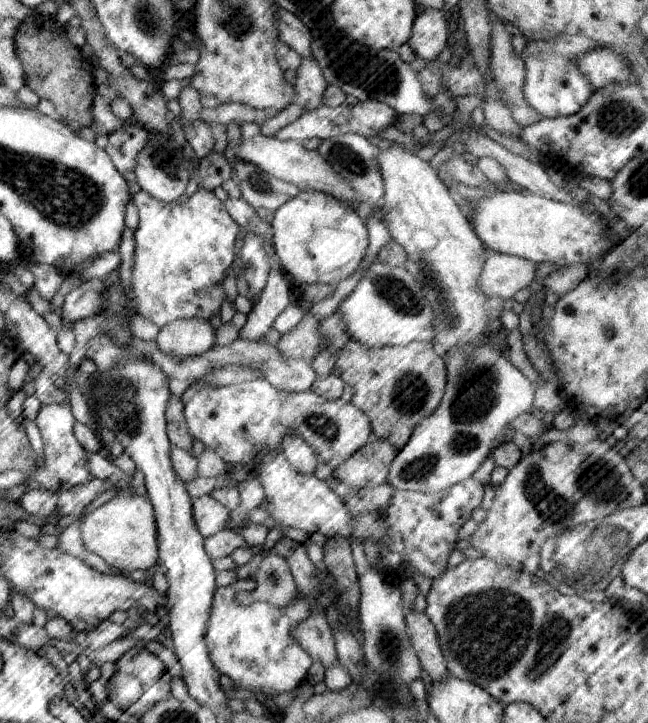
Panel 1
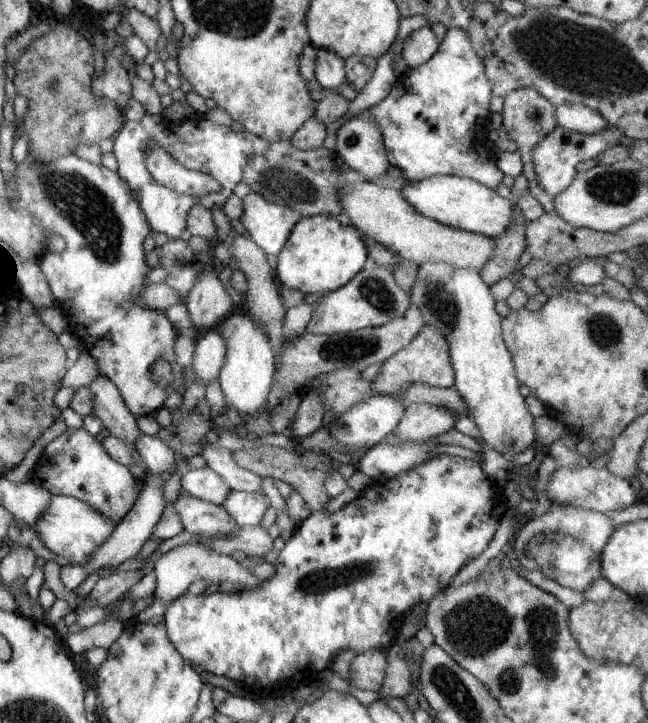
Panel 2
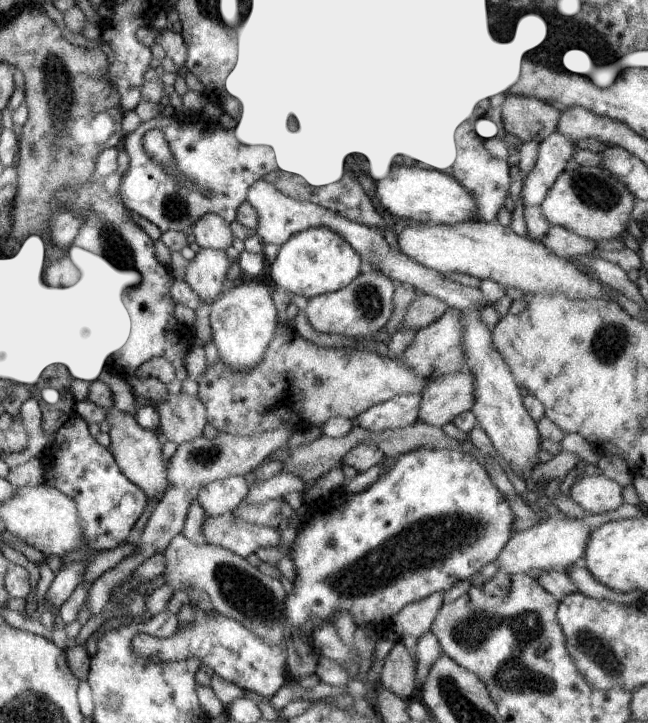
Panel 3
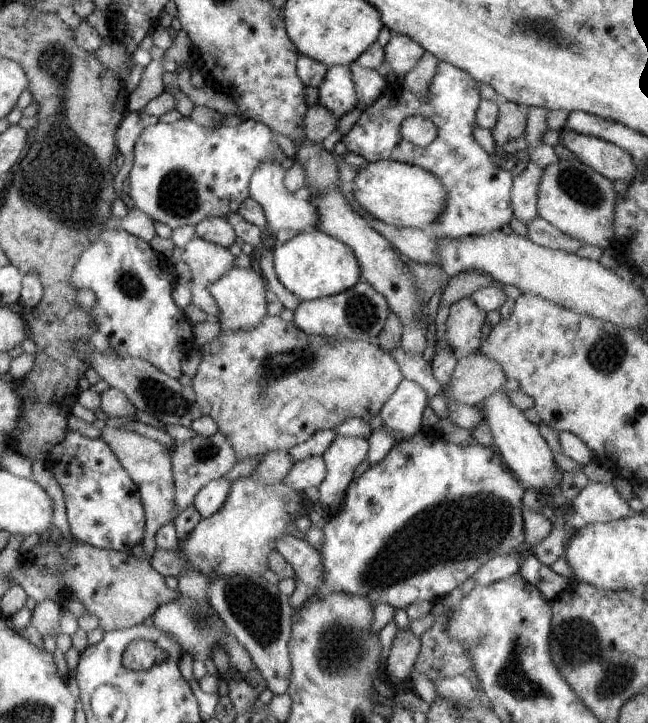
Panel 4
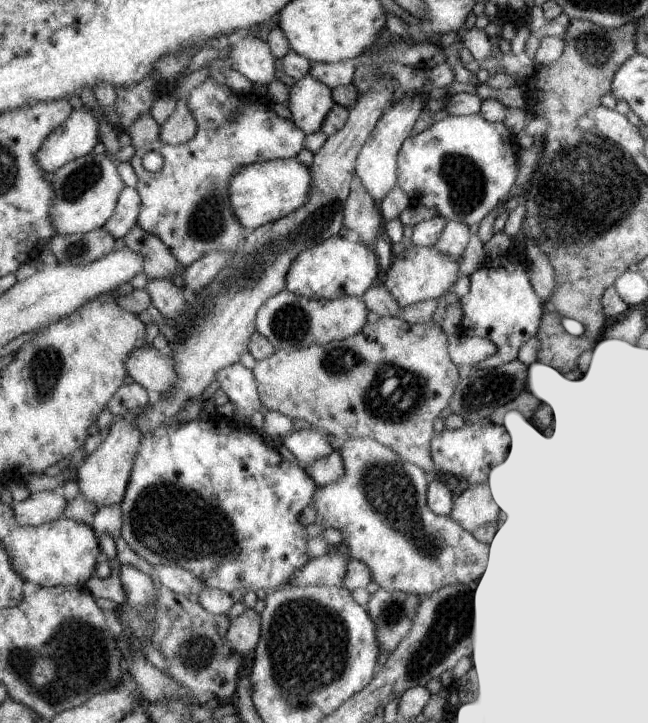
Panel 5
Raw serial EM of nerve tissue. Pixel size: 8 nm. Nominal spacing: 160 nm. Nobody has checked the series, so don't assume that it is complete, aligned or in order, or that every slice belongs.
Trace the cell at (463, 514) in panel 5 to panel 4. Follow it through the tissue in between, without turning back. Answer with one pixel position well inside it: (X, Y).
(148, 463)

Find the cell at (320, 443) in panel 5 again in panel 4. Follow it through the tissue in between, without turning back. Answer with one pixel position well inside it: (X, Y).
(345, 453)

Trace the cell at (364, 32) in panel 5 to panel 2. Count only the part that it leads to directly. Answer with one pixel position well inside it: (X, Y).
(348, 17)

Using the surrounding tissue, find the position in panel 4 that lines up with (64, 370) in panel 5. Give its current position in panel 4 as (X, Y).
(583, 370)

